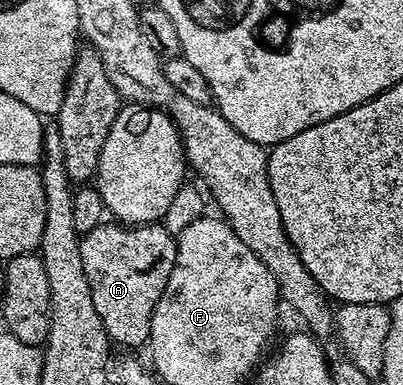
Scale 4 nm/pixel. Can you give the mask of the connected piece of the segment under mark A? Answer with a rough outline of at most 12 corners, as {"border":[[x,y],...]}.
{"border":[[162,223],[81,238],[115,346],[145,346],[177,254]]}

